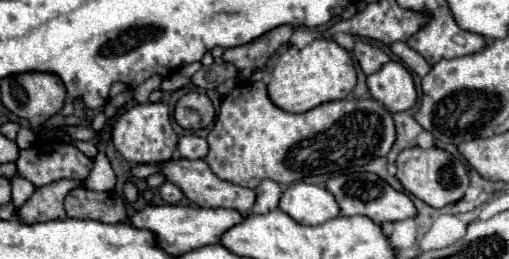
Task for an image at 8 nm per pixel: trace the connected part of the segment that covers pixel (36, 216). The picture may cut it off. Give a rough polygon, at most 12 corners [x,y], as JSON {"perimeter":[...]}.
{"perimeter":[[78,180],[38,188],[20,210],[22,222],[58,220]]}

